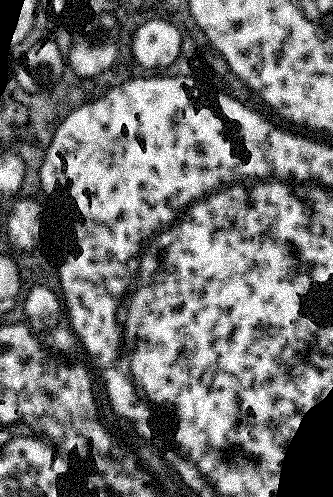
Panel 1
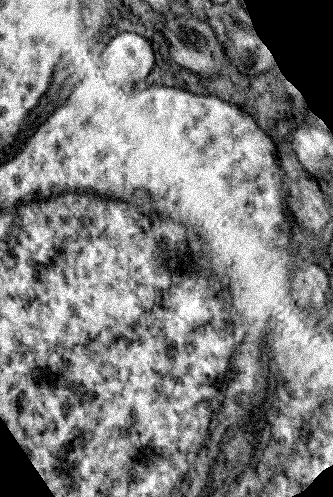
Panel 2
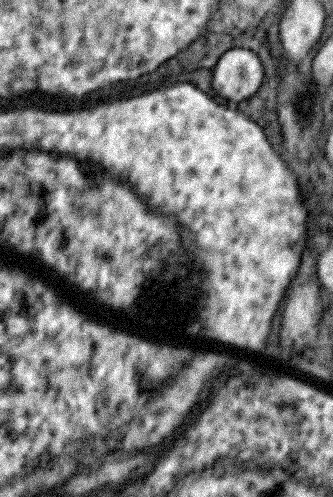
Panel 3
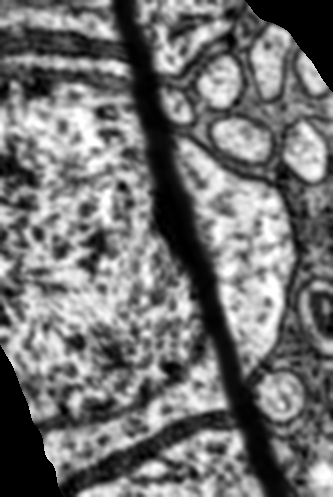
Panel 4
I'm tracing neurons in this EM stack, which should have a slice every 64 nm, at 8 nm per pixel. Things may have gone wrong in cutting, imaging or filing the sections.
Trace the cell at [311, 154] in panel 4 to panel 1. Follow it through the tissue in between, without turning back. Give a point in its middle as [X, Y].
[1, 178]

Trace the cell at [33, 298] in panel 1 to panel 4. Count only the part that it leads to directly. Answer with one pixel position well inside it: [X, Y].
[170, 103]

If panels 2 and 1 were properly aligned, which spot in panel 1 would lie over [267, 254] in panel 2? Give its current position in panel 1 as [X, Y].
[72, 269]

